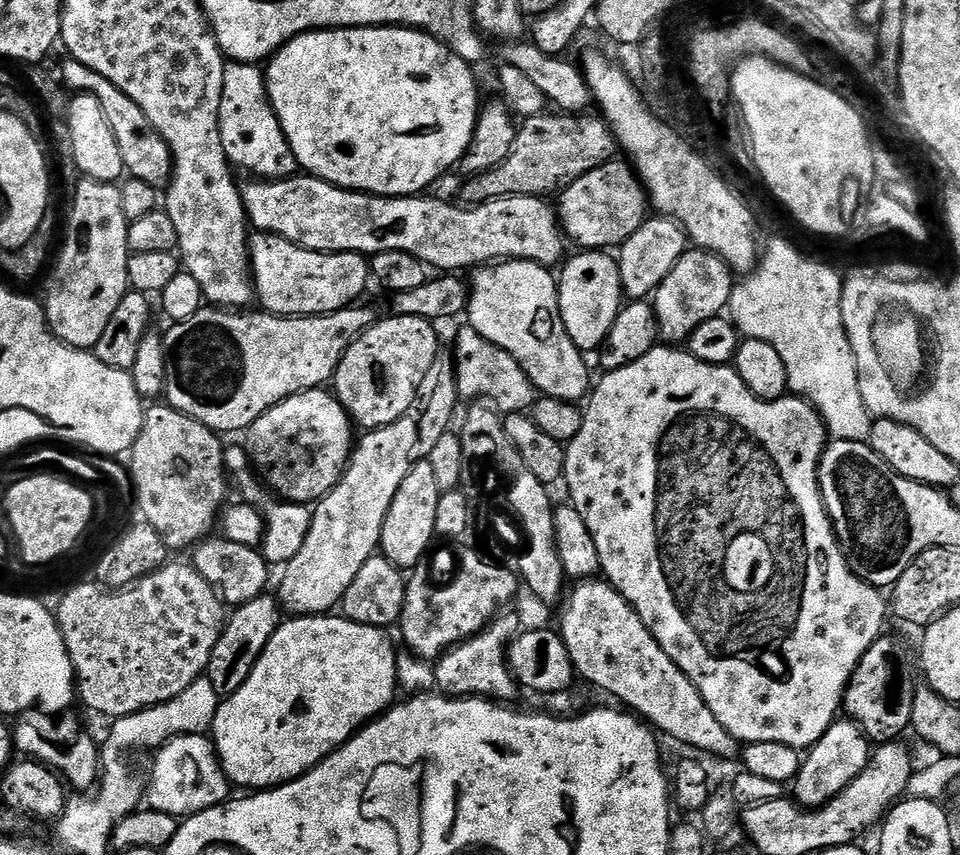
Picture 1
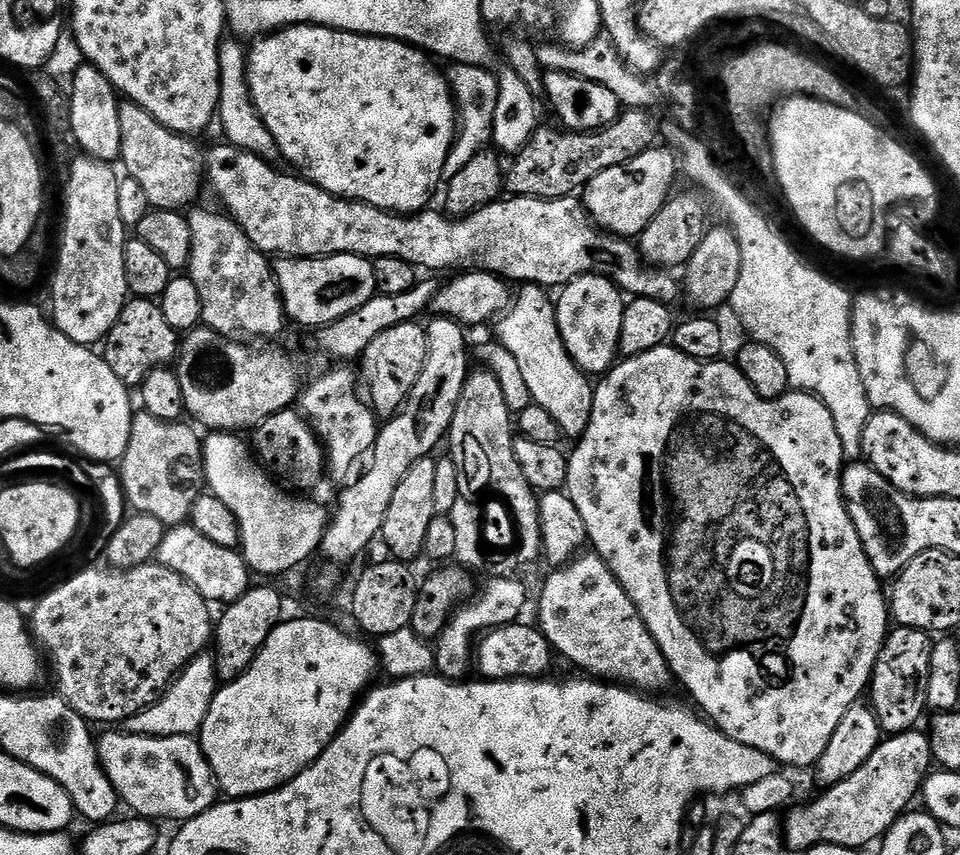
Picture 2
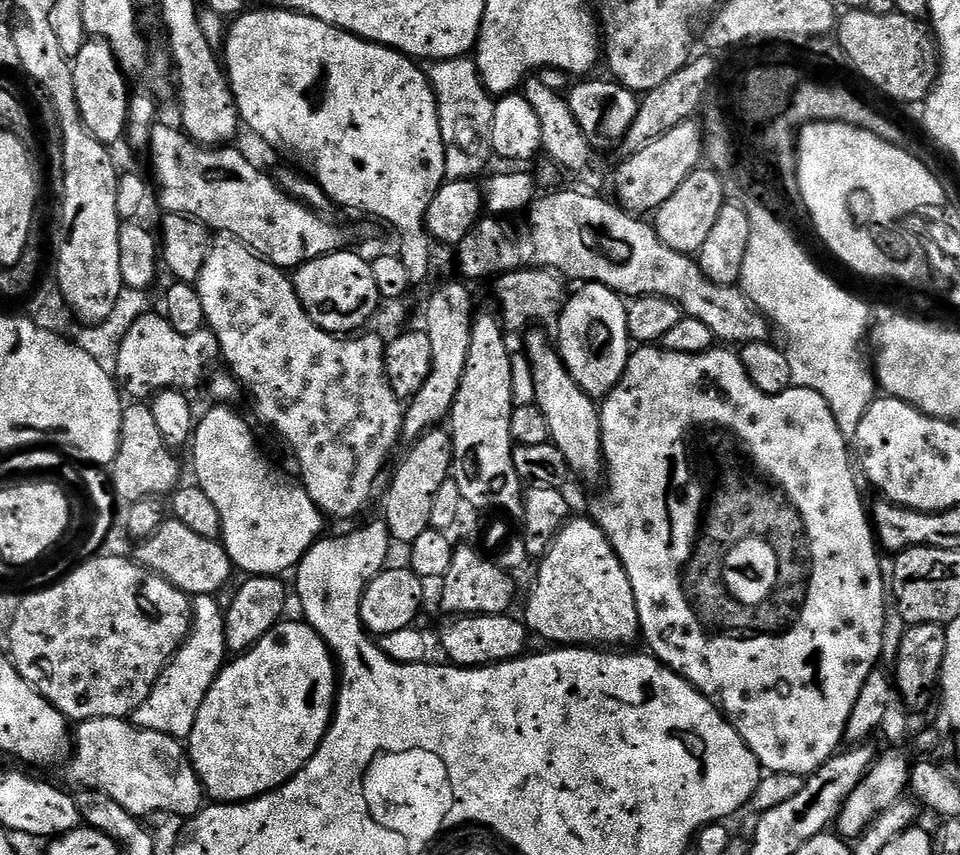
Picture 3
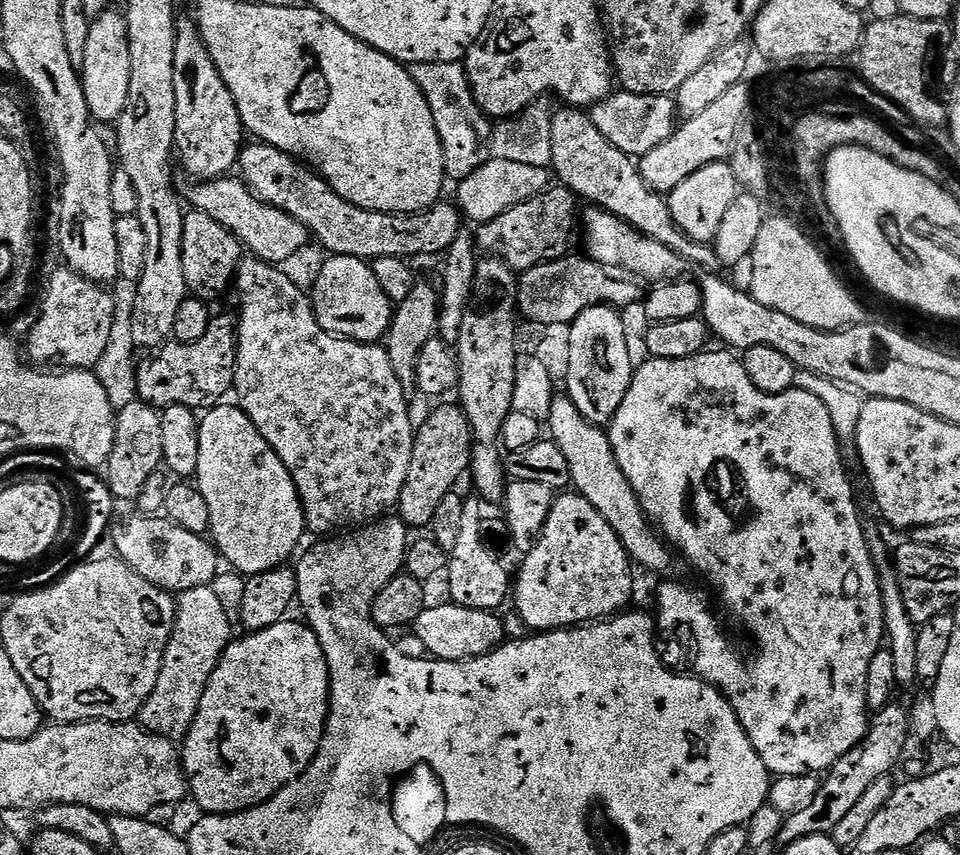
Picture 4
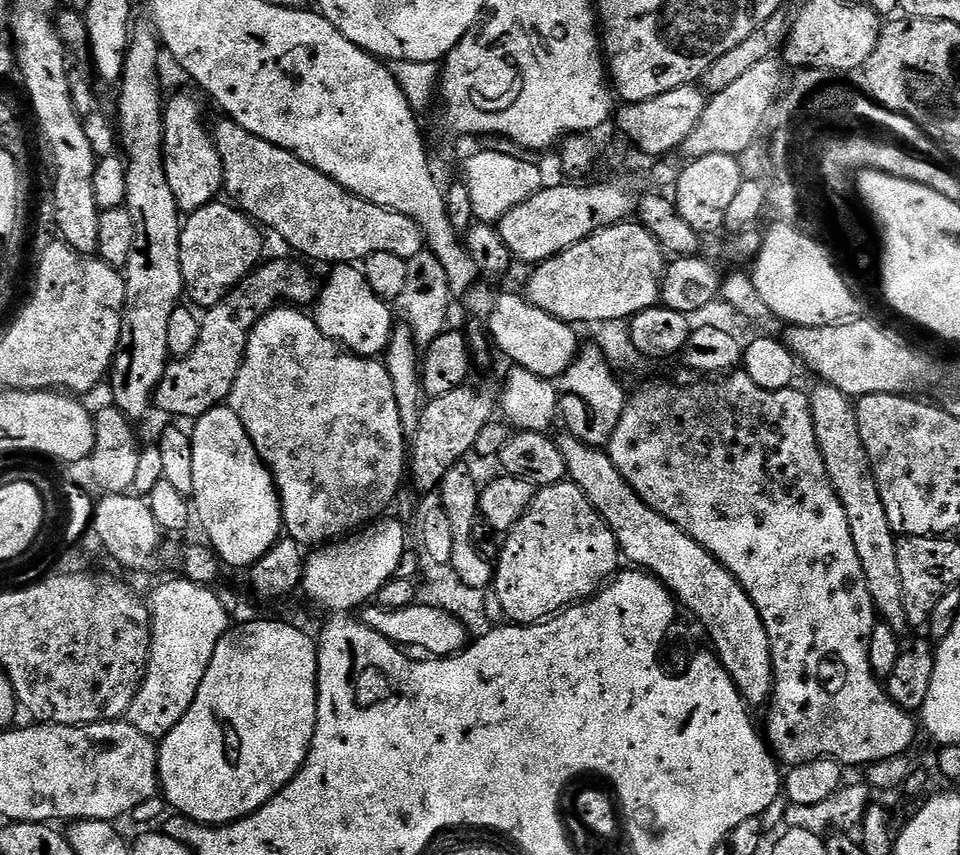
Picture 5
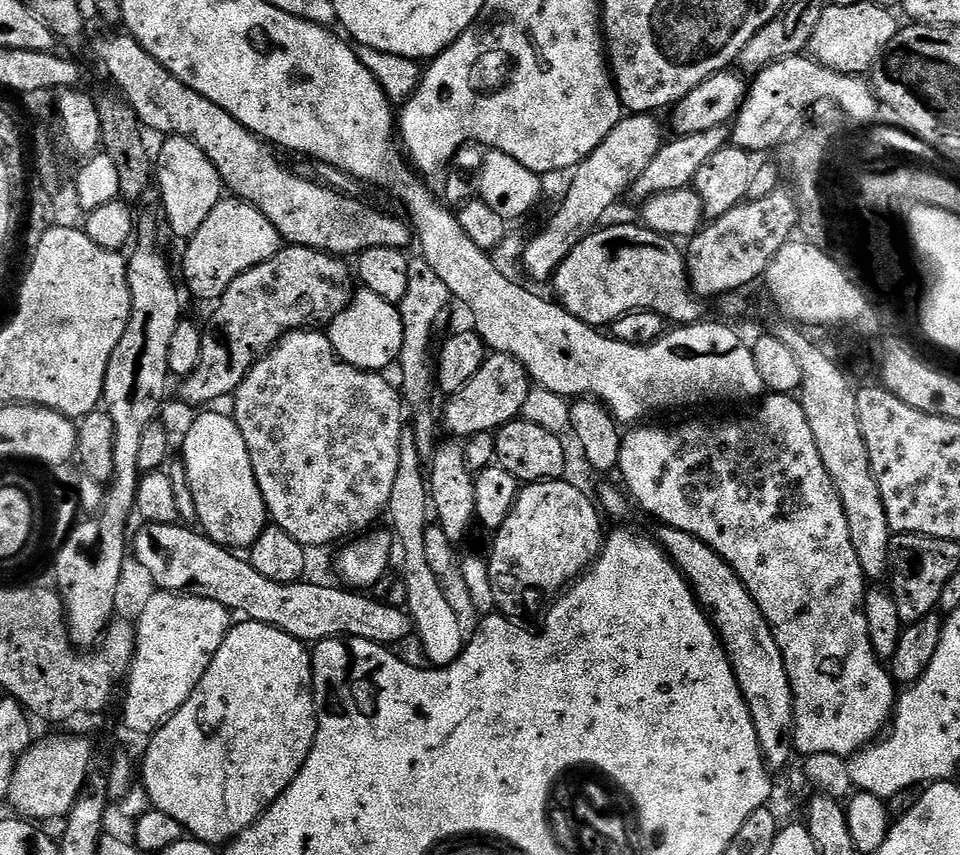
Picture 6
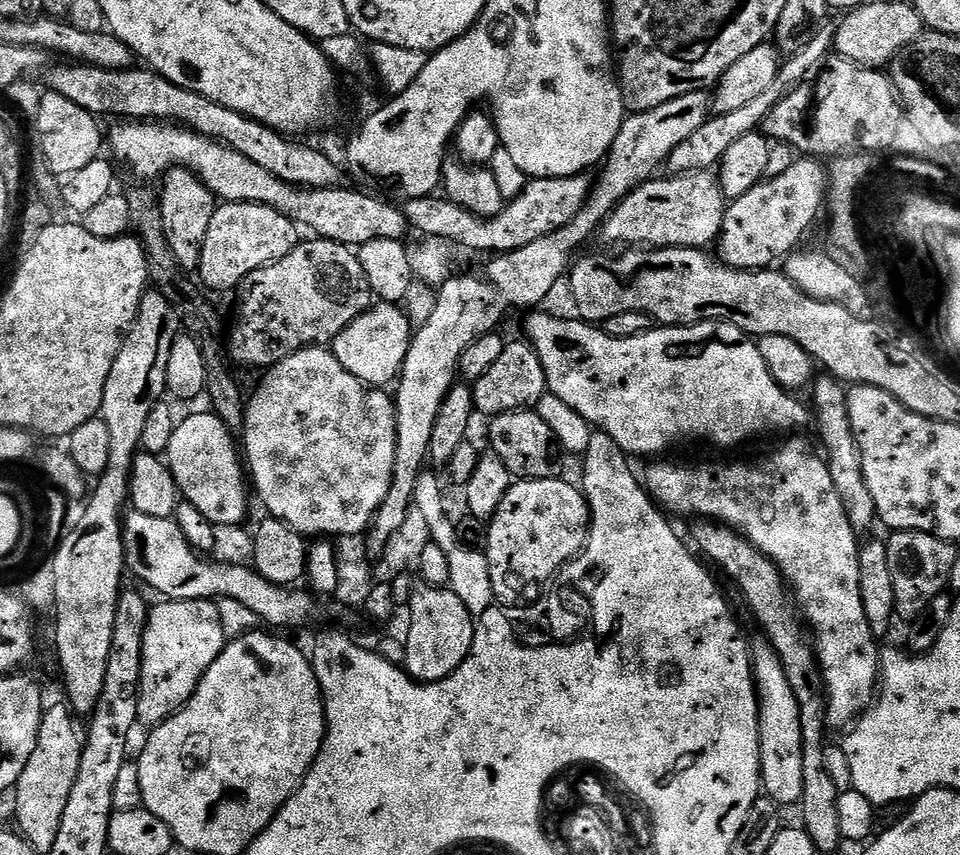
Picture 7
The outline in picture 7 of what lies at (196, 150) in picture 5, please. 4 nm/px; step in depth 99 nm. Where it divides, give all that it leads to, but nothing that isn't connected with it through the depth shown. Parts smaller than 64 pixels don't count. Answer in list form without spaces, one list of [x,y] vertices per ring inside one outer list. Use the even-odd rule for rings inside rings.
[[[169,168],[167,172],[164,173],[162,177],[162,185],[164,184],[164,192],[159,193],[160,198],[160,213],[162,214],[162,226],[166,226],[166,242],[170,242],[170,250],[174,250],[174,256],[178,258],[180,267],[184,269],[185,272],[192,274],[197,271],[200,267],[200,255],[202,254],[202,242],[206,242],[206,230],[210,226],[210,218],[214,218],[218,207],[218,201],[215,194],[213,194],[212,189],[207,188],[205,184],[189,170],[188,168]]]

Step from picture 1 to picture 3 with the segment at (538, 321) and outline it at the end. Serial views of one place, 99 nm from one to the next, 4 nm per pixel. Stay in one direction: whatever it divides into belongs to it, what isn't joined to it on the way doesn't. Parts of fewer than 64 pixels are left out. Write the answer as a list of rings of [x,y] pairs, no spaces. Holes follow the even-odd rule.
[[[532,330],[527,333],[528,349],[526,355],[534,372],[536,405],[546,414],[546,422],[552,435],[550,443],[562,450],[568,471],[573,477],[596,480],[605,475],[604,451],[602,450],[602,430],[600,429],[600,410],[597,401],[580,389],[572,375],[566,370],[564,359],[560,357],[557,345],[548,341],[544,332]]]

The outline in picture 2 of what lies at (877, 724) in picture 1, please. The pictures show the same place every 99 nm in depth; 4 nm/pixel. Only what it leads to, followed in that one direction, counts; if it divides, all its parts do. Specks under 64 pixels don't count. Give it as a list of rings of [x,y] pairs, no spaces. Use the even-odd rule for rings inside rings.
[[[893,627],[884,640],[870,681],[870,703],[884,734],[910,732],[926,713],[927,680],[933,637],[922,630]]]

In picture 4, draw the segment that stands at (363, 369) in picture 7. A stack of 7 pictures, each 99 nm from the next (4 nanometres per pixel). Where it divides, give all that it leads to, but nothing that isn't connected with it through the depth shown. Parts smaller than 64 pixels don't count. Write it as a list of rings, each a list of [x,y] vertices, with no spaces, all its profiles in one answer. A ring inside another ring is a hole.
[[[329,255],[327,259],[310,287],[312,313],[322,330],[363,344],[383,341],[392,324],[394,305],[390,298],[386,298],[382,286],[378,286],[371,263],[353,256]]]

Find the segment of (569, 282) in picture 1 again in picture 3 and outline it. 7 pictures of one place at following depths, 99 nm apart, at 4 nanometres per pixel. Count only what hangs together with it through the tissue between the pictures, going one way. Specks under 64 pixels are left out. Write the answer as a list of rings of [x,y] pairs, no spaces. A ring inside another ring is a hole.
[[[584,282],[579,285],[576,293],[569,295],[560,311],[560,340],[558,351],[564,359],[566,370],[578,382],[578,386],[593,400],[603,401],[605,396],[618,386],[622,374],[628,365],[630,355],[630,337],[626,326],[628,304],[621,296],[605,284]]]

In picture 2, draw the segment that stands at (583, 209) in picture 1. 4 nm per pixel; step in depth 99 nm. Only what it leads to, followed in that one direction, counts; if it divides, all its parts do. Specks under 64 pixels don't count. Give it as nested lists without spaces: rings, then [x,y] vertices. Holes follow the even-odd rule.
[[[653,146],[647,152],[638,154],[638,158],[634,158],[628,164],[610,166],[610,170],[602,170],[602,174],[598,174],[589,184],[584,185],[582,189],[584,209],[596,221],[598,228],[603,228],[614,236],[639,238],[646,230],[646,226],[650,226],[654,214],[658,214],[658,210],[662,210],[662,206],[673,195],[672,183],[676,180],[676,172],[678,176],[675,152],[667,146]]]

